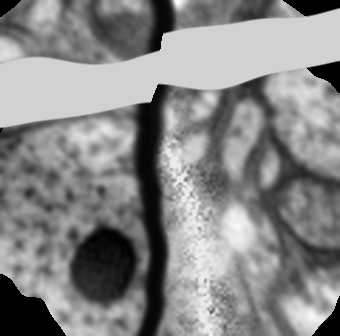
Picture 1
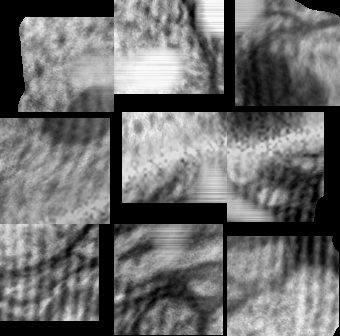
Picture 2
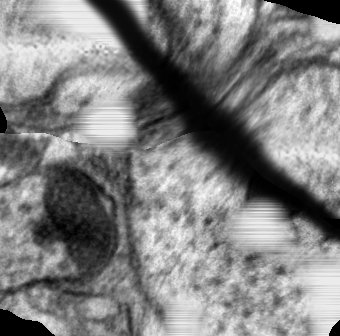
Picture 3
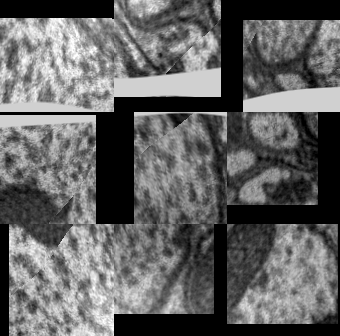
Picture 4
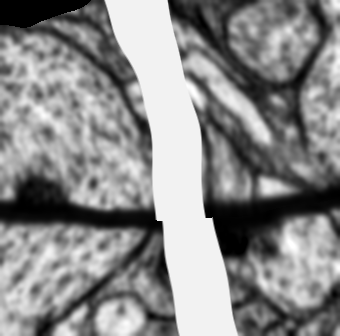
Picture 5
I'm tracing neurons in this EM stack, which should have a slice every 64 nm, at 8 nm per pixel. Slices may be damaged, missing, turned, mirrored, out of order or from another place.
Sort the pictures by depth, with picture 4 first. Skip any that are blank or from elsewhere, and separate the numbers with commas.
4, 3, 1, 2, 5

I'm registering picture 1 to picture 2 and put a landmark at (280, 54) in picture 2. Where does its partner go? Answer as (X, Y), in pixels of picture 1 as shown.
(119, 14)

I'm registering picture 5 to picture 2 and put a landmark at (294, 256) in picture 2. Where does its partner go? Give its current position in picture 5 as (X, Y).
(336, 180)

